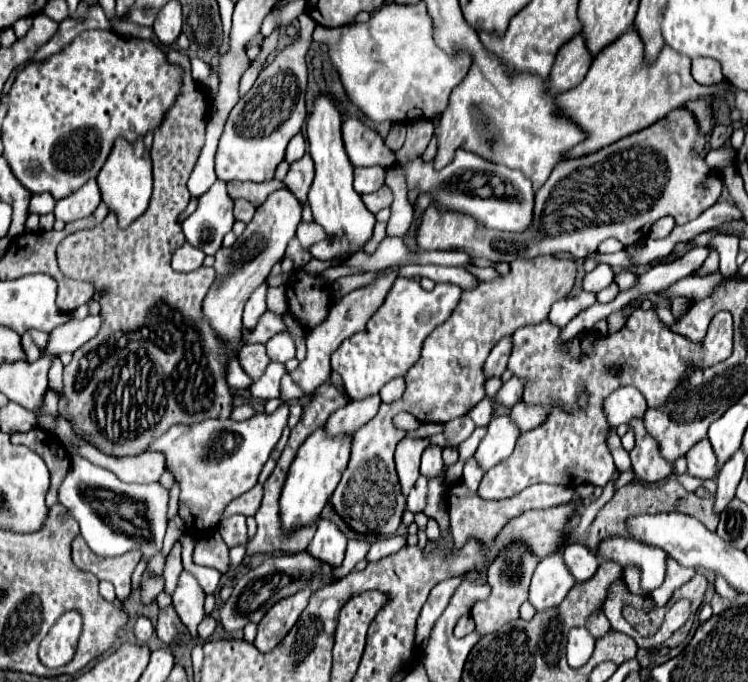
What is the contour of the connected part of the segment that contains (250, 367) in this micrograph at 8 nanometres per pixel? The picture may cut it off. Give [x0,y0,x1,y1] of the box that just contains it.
[238,344,270,380]

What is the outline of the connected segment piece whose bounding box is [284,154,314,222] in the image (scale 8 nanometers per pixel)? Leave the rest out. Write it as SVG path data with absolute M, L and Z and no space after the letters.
M304 154L302 160L298 160L298 162L294 162L294 164L290 166L290 172L288 172L286 180L284 180L284 184L290 188L290 192L294 192L294 196L304 202L302 218L304 218L306 222L312 220L312 212L310 212L308 198L306 198L308 188L310 188L310 184L312 184L312 178L314 178L314 164L312 164L312 158L310 158L308 154Z

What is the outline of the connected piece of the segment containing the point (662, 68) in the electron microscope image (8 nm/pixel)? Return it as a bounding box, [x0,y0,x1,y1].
[556,26,726,158]

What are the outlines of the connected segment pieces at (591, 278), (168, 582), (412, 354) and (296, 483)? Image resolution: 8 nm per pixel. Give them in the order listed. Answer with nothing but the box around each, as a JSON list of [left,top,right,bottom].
[[582,264,614,294],[164,542,182,596],[332,276,462,400],[280,428,352,532]]

